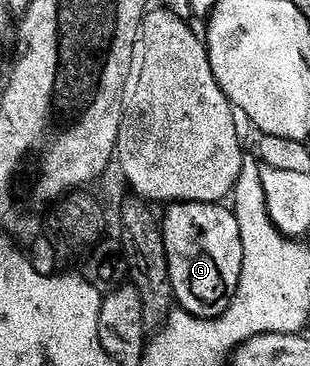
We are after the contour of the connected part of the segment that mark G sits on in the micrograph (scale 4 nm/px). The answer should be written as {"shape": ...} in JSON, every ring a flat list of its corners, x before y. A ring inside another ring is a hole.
{"shape":[[171,203,163,215,169,276,180,310,197,319,217,319,228,311,245,274,245,236,240,218,221,203]]}

